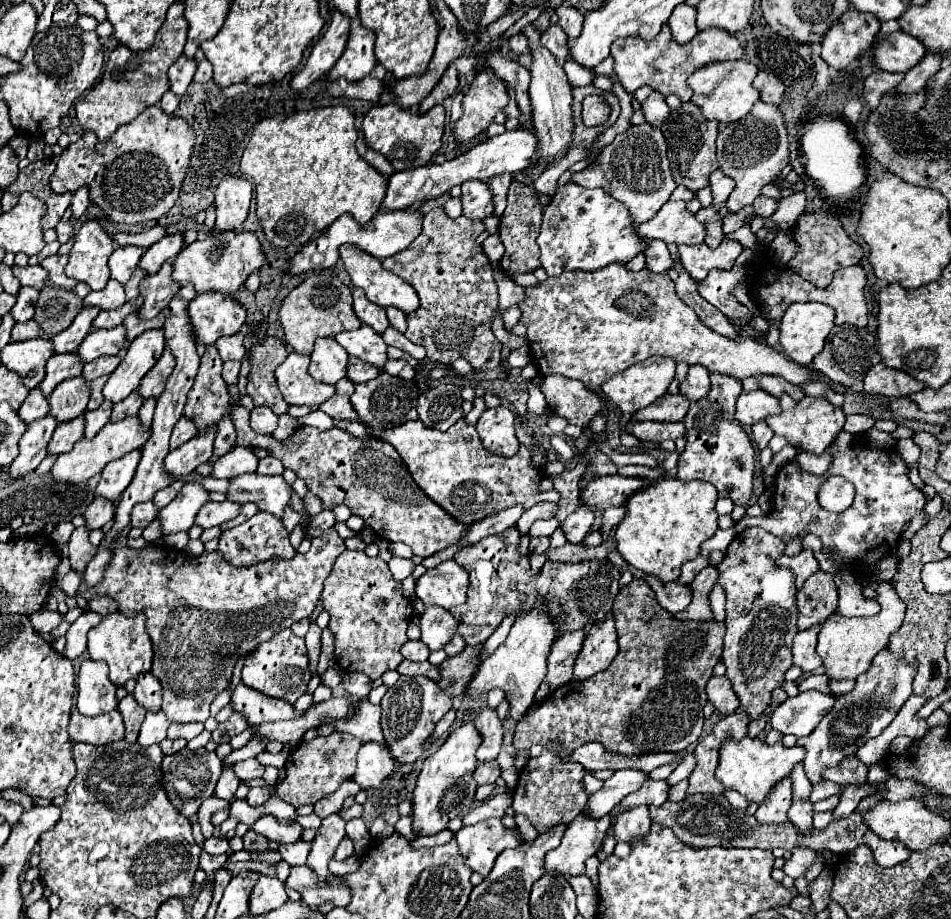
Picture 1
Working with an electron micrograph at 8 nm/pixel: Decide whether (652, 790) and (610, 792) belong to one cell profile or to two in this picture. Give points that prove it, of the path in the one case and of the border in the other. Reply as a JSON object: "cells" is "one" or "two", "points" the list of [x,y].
{"cells":"two","points":[[620,805],[622,798],[625,798],[626,796],[628,796],[628,794],[637,792],[649,779]]}

